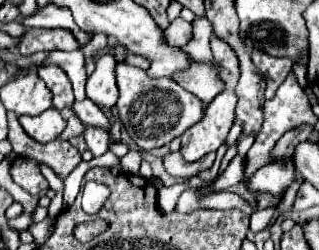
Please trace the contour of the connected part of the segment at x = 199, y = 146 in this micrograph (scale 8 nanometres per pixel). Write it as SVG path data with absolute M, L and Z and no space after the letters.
M222 71L221 77L226 84L223 93L219 93L207 105L203 119L181 135L179 153L189 163L197 161L205 153L217 151L217 147L225 143L227 133L235 121L235 107L237 107L235 87L238 83L238 76L233 77Z

